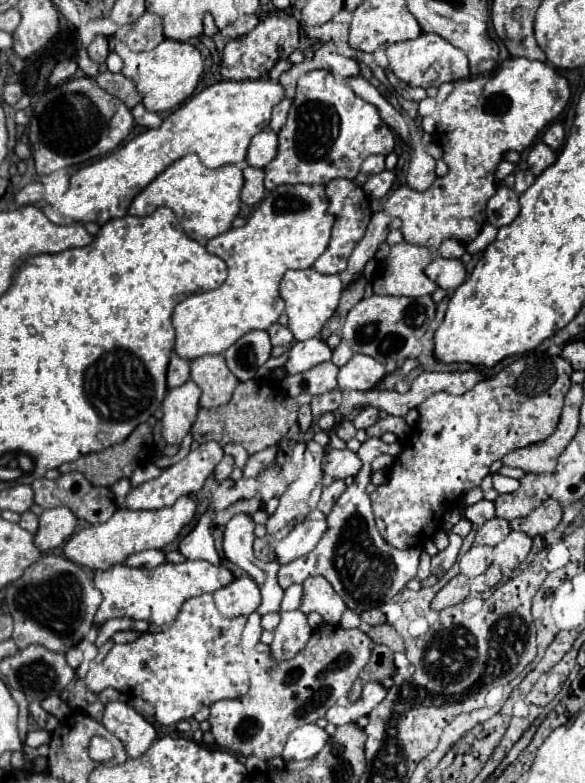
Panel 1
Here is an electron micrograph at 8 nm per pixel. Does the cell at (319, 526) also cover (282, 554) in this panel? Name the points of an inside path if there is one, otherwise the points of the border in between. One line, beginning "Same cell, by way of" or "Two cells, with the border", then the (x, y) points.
Same cell, by way of (299, 547)

